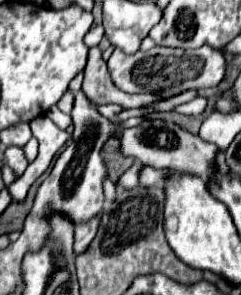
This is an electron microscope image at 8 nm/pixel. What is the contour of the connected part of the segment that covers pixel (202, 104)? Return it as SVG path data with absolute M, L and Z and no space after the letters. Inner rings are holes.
M196 97L190 102L181 104L174 108L174 111L184 115L201 114L207 105L207 99L204 97Z

